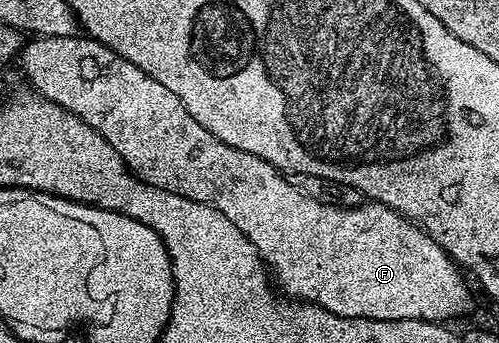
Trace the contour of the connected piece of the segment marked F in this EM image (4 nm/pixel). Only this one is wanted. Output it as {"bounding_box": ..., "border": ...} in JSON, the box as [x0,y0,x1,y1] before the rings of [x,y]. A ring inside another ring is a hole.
{"bounding_box":[19,35,473,323],"border":[[[74,35],[72,37],[38,36],[30,41],[33,42],[30,45],[28,42],[19,54],[21,69],[25,72],[26,79],[33,84],[30,86],[40,93],[42,97],[55,102],[59,107],[63,107],[67,111],[71,111],[76,117],[83,119],[83,123],[87,123],[92,129],[99,131],[99,135],[103,135],[103,139],[107,139],[107,143],[111,143],[111,147],[115,147],[115,151],[119,151],[123,163],[129,168],[130,173],[139,180],[146,181],[151,187],[159,187],[163,191],[183,195],[192,201],[207,203],[211,207],[215,207],[223,215],[227,215],[227,219],[231,219],[231,223],[235,223],[235,227],[239,227],[239,231],[243,231],[243,235],[247,235],[247,239],[253,244],[255,251],[259,254],[261,260],[265,262],[270,274],[275,278],[276,288],[286,298],[318,305],[340,317],[375,319],[376,321],[449,323],[452,317],[461,317],[472,307],[473,293],[469,290],[468,283],[465,282],[466,274],[462,272],[457,262],[452,261],[445,254],[443,247],[439,247],[439,243],[435,243],[435,239],[431,239],[431,235],[427,230],[421,228],[414,221],[408,221],[402,213],[396,213],[391,207],[380,205],[377,201],[369,201],[366,204],[357,205],[353,209],[343,209],[340,205],[324,205],[315,199],[307,199],[307,195],[299,195],[299,191],[295,191],[295,187],[291,187],[288,176],[283,175],[280,169],[276,169],[271,163],[267,163],[247,151],[239,151],[235,147],[215,139],[215,135],[211,135],[211,131],[207,131],[207,127],[195,123],[195,118],[191,116],[191,111],[187,111],[187,107],[183,107],[183,103],[179,103],[179,95],[173,94],[172,91],[167,91],[167,87],[163,87],[163,83],[158,83],[156,79],[151,79],[151,75],[147,75],[147,71],[139,71],[139,67],[135,67],[135,63],[127,63],[127,59],[123,59],[123,55],[111,51],[106,45],[94,41],[88,35]]]}

